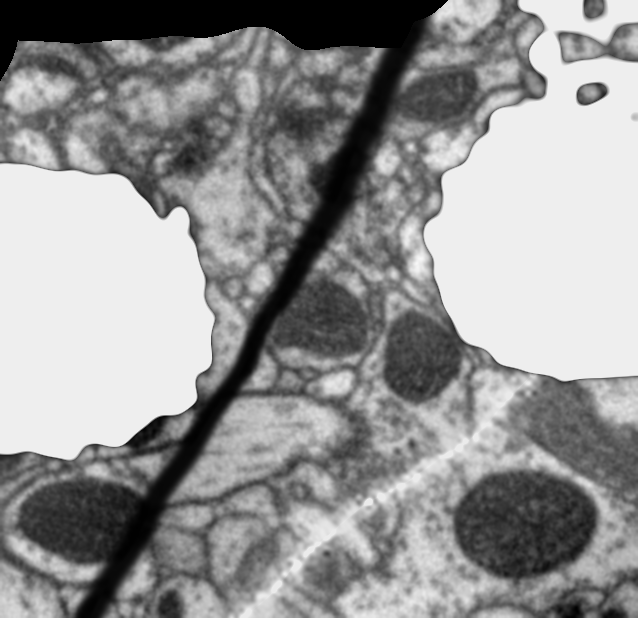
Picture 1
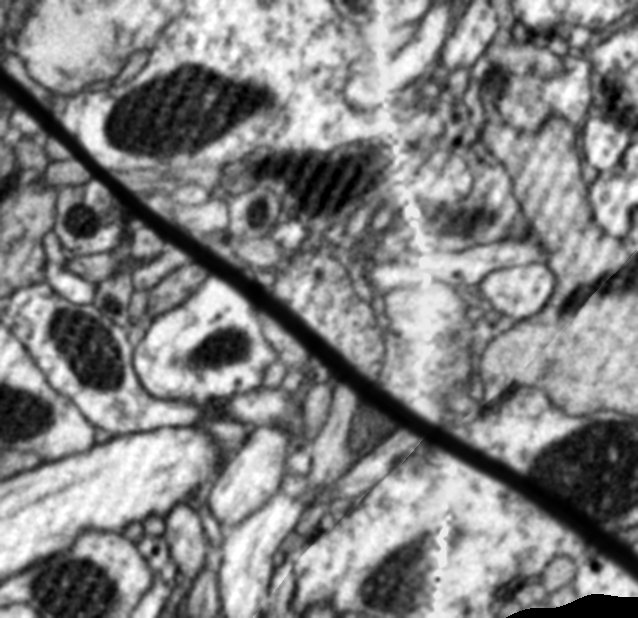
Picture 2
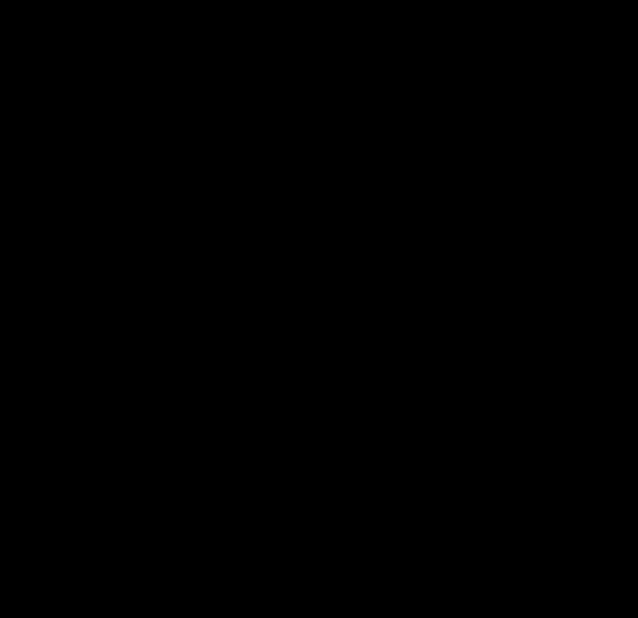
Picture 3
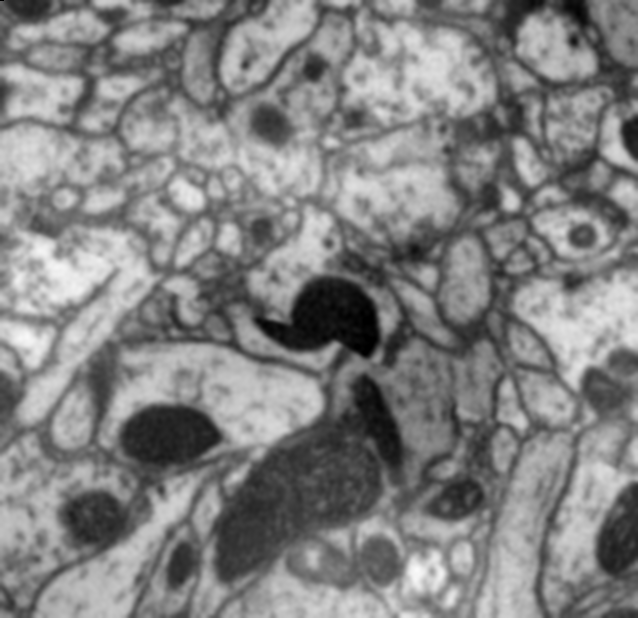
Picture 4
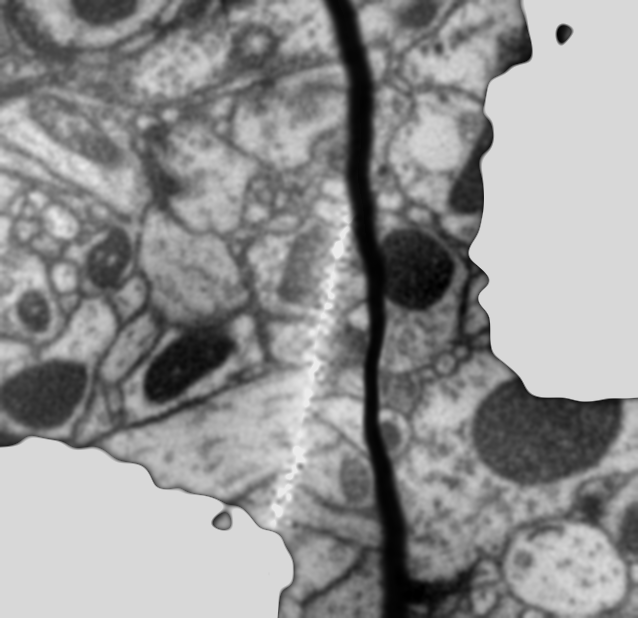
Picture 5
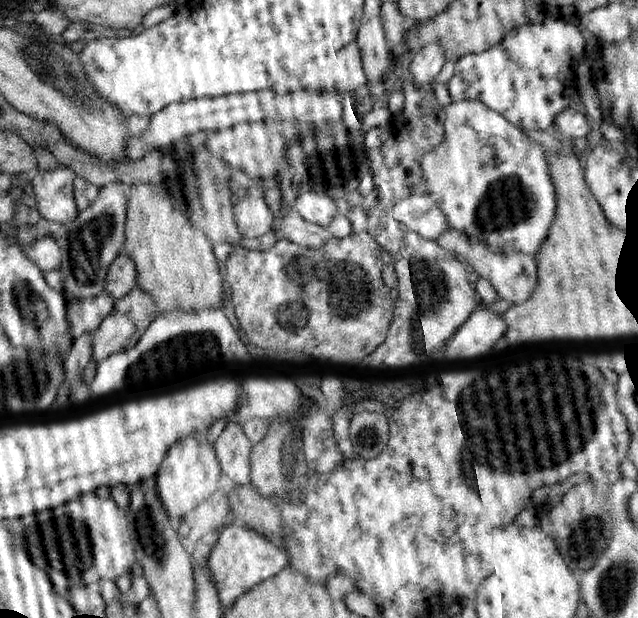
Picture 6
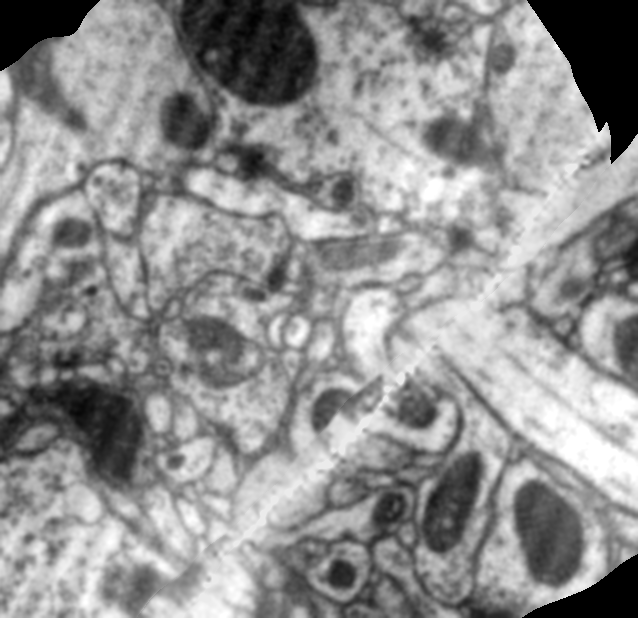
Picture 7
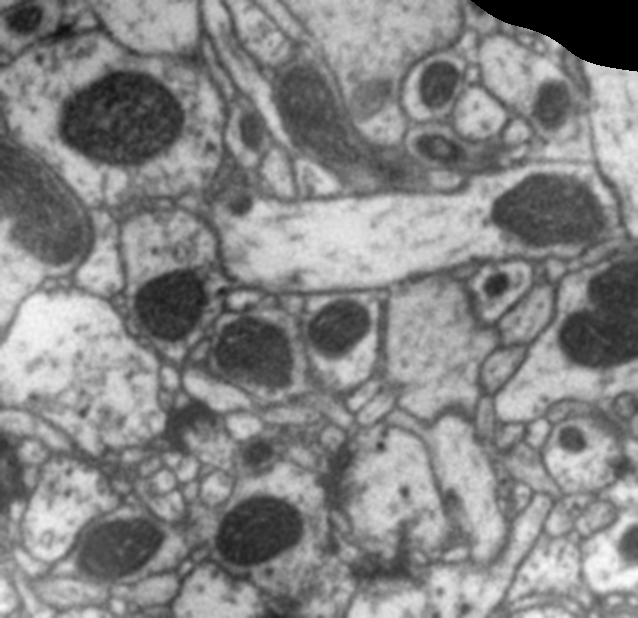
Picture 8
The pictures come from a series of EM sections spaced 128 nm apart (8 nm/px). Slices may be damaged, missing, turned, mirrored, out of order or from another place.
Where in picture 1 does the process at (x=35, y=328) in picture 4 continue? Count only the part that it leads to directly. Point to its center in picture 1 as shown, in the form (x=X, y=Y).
(x=490, y=389)

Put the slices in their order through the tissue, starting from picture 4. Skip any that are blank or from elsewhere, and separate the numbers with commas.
4, 8, 1, 5, 6, 7, 2

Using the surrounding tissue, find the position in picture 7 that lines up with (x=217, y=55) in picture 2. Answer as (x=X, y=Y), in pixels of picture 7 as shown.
(x=67, y=586)

